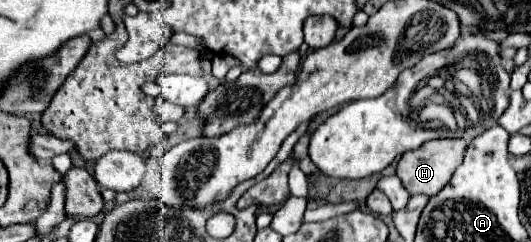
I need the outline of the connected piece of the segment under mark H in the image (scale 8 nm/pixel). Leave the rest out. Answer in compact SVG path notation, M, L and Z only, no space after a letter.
M464 138L430 140L424 146L402 154L402 158L398 160L398 166L396 166L396 174L398 174L398 178L402 180L402 184L406 186L406 190L410 194L434 196L434 194L438 194L450 182L454 170L462 164L464 150L466 150L466 140Z

